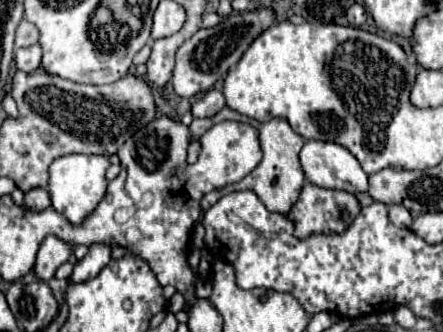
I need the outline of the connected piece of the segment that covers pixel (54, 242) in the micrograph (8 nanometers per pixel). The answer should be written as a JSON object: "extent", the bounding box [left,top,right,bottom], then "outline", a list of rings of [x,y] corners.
{"extent":[35,238,75,280],"outline":[[[45,238],[39,252],[37,252],[37,262],[35,262],[35,276],[39,280],[51,280],[57,272],[57,268],[67,262],[67,258],[73,254],[75,246],[69,242],[63,242],[59,238]]]}

